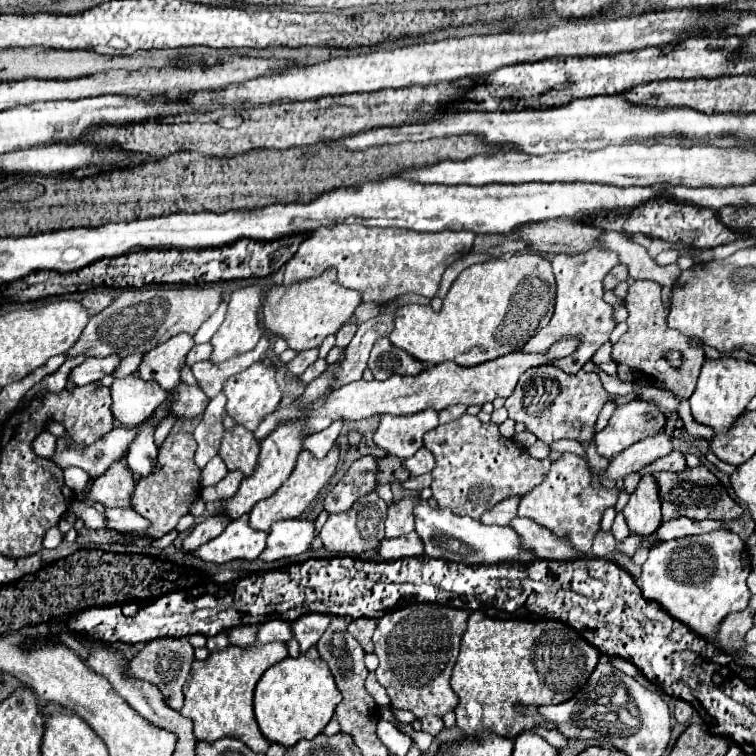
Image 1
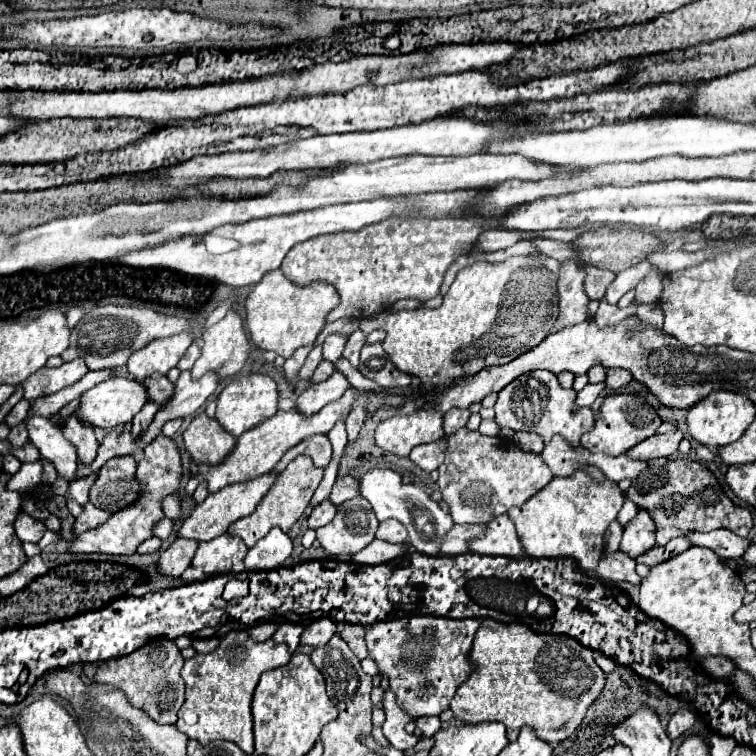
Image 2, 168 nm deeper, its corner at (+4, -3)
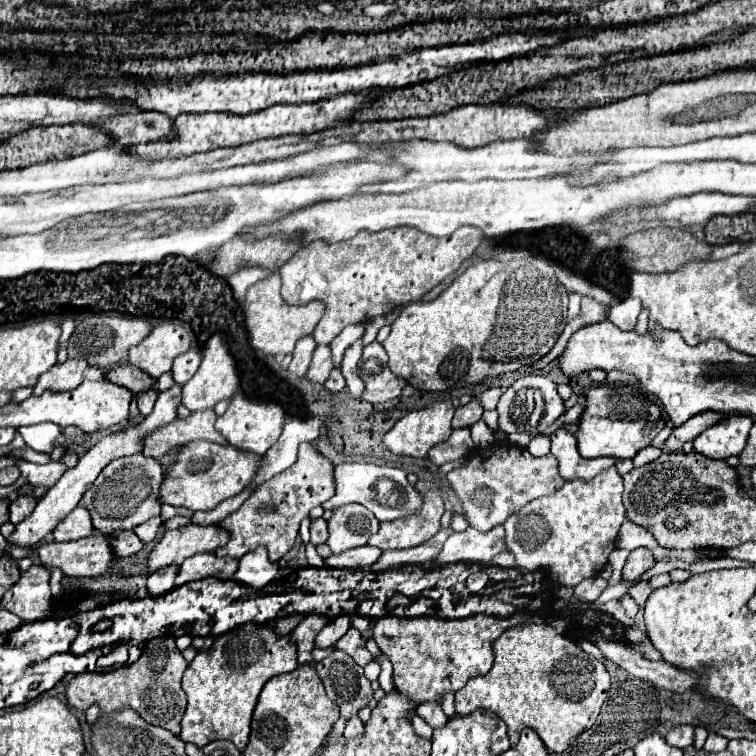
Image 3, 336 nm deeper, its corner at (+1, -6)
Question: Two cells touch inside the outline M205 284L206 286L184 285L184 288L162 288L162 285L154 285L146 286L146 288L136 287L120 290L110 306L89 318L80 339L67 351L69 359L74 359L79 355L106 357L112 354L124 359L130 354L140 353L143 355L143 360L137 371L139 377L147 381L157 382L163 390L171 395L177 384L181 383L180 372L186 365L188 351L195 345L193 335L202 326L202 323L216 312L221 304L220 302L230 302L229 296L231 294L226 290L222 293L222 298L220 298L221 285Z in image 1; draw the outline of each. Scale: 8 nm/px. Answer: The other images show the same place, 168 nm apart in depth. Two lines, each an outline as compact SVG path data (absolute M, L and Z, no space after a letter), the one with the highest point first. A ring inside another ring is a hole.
M205 284L206 286L184 285L184 288L162 288L162 285L154 285L120 290L110 306L89 318L80 339L67 351L69 359L79 355L106 357L112 354L124 359L130 354L144 355L176 334L194 335L202 323L216 312L220 302L230 302L231 294L226 290L220 298L221 285Z
M191 334L172 336L167 342L157 344L143 355L137 374L144 380L157 382L171 395L177 384L181 383L180 372L186 365L188 351L194 345Z

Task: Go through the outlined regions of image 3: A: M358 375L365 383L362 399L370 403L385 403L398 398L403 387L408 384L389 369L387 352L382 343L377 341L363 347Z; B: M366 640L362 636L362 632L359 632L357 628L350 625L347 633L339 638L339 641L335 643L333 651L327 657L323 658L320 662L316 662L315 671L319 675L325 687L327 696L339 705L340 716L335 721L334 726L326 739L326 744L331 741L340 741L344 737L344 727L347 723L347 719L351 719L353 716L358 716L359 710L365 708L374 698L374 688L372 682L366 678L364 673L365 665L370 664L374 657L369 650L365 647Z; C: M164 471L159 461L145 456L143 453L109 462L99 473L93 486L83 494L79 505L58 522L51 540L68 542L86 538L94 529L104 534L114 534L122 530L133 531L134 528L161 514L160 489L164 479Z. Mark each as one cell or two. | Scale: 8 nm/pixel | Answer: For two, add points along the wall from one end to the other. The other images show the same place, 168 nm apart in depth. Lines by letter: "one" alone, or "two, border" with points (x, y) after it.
A: one
B: two, border (333, 647), (345, 651), (363, 667)
C: two, border (79, 505), (90, 515), (94, 528)

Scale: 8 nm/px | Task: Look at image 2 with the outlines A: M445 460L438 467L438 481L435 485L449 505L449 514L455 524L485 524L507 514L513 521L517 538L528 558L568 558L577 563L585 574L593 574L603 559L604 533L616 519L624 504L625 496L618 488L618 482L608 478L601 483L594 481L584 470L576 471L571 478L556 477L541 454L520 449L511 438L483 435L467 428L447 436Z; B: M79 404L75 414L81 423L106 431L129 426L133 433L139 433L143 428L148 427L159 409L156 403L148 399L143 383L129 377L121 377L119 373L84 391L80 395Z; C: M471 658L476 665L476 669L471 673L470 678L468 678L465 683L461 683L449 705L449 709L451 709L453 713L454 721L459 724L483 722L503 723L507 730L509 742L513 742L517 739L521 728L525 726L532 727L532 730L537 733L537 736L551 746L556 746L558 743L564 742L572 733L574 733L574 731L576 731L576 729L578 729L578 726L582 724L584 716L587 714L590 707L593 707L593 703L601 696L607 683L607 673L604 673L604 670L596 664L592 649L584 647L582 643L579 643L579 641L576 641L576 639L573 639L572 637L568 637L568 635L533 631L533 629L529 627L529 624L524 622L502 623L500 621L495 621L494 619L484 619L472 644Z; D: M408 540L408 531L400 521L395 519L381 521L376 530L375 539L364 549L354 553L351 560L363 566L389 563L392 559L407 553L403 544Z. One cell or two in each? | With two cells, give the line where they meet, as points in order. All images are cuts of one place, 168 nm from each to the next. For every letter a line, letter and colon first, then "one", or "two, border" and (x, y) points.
A: two, border (555, 476), (540, 490), (521, 504), (513, 506), (507, 513)
B: two, border (149, 400), (133, 415), (129, 426)
C: one
D: two, border (375, 538), (389, 541), (402, 544)

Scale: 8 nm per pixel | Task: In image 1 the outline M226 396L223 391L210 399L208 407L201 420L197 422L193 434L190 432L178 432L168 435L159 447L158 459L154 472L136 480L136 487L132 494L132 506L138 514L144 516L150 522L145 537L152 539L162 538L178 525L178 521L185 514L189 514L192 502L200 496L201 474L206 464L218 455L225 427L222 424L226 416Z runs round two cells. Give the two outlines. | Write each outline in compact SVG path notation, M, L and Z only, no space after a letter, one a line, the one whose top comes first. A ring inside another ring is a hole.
M223 391L210 399L208 407L201 420L197 422L193 436L196 439L197 450L195 462L198 467L204 469L206 464L218 455L225 427L222 424L226 416L226 396Z
M181 431L168 435L159 447L154 472L136 480L131 508L150 522L145 537L162 538L174 530L180 518L189 514L192 502L200 496L202 469L195 462L196 450L197 443L192 433Z

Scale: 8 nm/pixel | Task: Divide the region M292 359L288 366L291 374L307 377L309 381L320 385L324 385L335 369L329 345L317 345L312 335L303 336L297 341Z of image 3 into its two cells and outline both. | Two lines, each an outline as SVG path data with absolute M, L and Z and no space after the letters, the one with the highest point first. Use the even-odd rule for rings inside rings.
M312 335L300 338L300 340L297 341L295 350L293 351L293 360L291 360L288 366L288 371L301 378L306 377L315 348L317 348L317 342Z
M319 344L311 357L307 378L316 384L324 385L330 373L335 369L329 345Z

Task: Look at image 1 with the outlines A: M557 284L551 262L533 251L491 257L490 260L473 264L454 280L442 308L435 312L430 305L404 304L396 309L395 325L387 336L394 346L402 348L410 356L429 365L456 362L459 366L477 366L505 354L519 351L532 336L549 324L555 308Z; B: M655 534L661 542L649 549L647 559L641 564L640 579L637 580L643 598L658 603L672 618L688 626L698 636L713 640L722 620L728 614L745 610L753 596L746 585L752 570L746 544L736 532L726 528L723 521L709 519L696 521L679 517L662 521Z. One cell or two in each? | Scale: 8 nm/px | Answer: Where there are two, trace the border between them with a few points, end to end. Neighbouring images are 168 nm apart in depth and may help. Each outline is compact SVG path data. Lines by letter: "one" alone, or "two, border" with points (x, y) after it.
A: one
B: two, border (724, 527), (721, 526), (712, 528), (704, 533), (684, 535), (661, 541)

